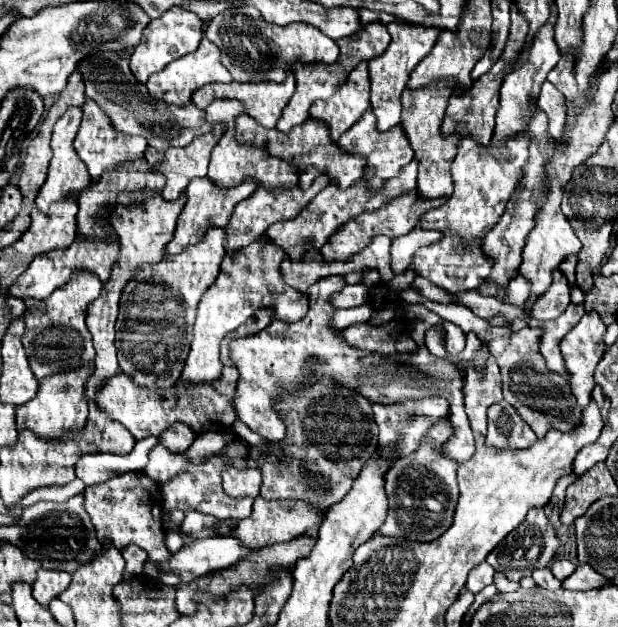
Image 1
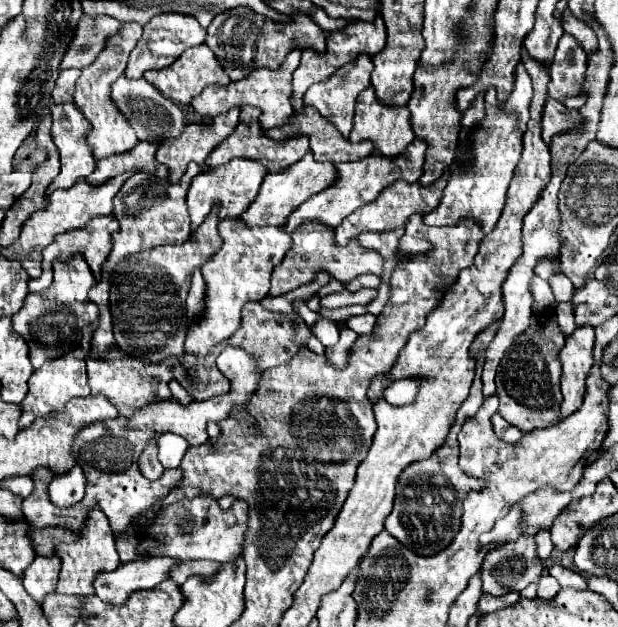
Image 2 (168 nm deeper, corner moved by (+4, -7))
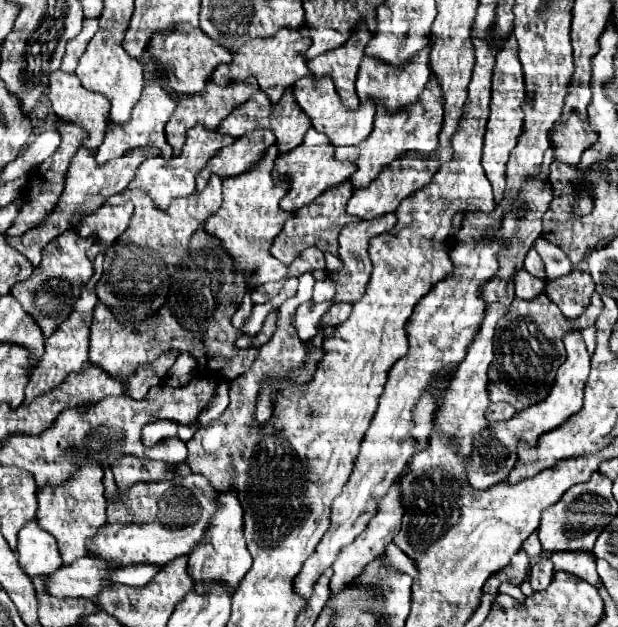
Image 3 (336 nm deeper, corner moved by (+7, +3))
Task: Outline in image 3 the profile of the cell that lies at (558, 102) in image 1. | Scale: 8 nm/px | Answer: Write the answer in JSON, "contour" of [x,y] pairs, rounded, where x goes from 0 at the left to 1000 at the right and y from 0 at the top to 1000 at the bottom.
{"contour":[[[929,179],[916,198],[903,195],[896,201],[896,207],[890,211],[890,223],[896,233],[900,255],[929,268],[939,258],[942,242],[964,230],[964,214],[955,195],[951,191],[942,195]]]}

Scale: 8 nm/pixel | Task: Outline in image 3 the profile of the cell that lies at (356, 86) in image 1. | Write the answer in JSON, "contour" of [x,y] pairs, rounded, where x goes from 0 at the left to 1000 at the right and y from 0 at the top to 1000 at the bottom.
{"contour":[[[576,41],[576,54],[570,54],[570,61],[563,61],[563,67],[550,73],[550,80],[537,80],[537,86],[521,86],[498,99],[498,108],[511,124],[524,118],[537,121],[553,163],[566,175],[576,175],[576,166],[583,166],[573,144],[573,131],[583,96],[589,89],[589,73],[595,70],[599,61],[602,54],[595,51],[592,41]]]}

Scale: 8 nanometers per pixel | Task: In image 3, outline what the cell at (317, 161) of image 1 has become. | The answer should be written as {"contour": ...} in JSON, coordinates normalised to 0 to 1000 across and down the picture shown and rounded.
{"contour":[[[495,121],[495,124],[482,128],[479,137],[472,139],[472,150],[476,150],[479,163],[489,169],[489,175],[505,188],[508,204],[515,211],[524,211],[540,226],[540,233],[583,230],[602,211],[602,195],[605,195],[608,169],[602,163],[589,163],[589,166],[583,166],[583,172],[576,179],[566,179],[550,163],[550,153],[544,150],[544,137],[540,137],[537,124],[531,124],[531,121],[524,121],[524,124]]]}

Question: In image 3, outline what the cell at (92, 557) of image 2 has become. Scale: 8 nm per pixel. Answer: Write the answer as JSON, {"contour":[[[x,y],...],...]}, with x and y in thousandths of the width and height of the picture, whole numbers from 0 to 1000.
{"contour":[[[129,737],[129,750],[117,756],[117,769],[104,775],[61,778],[61,836],[94,861],[104,900],[142,884],[139,861],[152,858],[159,842],[172,833],[172,794],[165,772],[165,743],[155,737]]]}

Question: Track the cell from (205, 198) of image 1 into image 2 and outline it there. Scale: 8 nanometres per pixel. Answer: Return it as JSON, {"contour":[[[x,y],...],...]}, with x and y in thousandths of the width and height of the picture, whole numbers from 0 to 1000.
{"contour":[[[380,252],[371,262],[361,262],[341,274],[328,274],[322,281],[316,281],[316,287],[309,290],[309,300],[303,306],[303,332],[306,332],[306,348],[309,348],[309,370],[316,370],[322,364],[322,357],[335,348],[335,341],[341,335],[354,338],[354,348],[383,348],[416,313],[419,297],[426,290],[426,281],[432,278],[429,265],[406,258],[406,255],[393,255],[393,252]]]}

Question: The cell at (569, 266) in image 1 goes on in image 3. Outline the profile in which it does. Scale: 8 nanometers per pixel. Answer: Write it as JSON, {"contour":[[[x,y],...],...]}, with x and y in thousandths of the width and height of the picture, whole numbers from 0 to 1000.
{"contour":[[[861,396],[851,408],[851,418],[848,418],[848,431],[854,431],[861,440],[874,443],[874,447],[883,447],[883,431],[880,431],[880,418],[877,411],[871,408],[871,402]]]}

